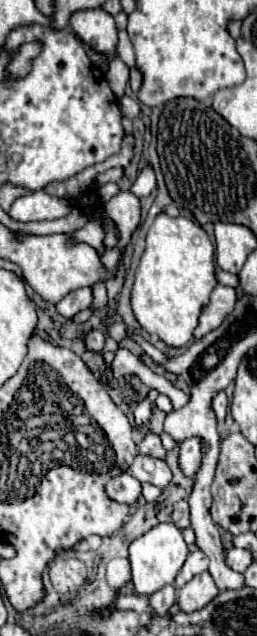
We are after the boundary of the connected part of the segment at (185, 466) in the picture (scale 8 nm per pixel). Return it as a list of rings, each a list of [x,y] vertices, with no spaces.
[[[191,438],[181,442],[179,446],[179,468],[185,476],[193,478],[197,468],[201,466],[201,442],[199,438]]]

